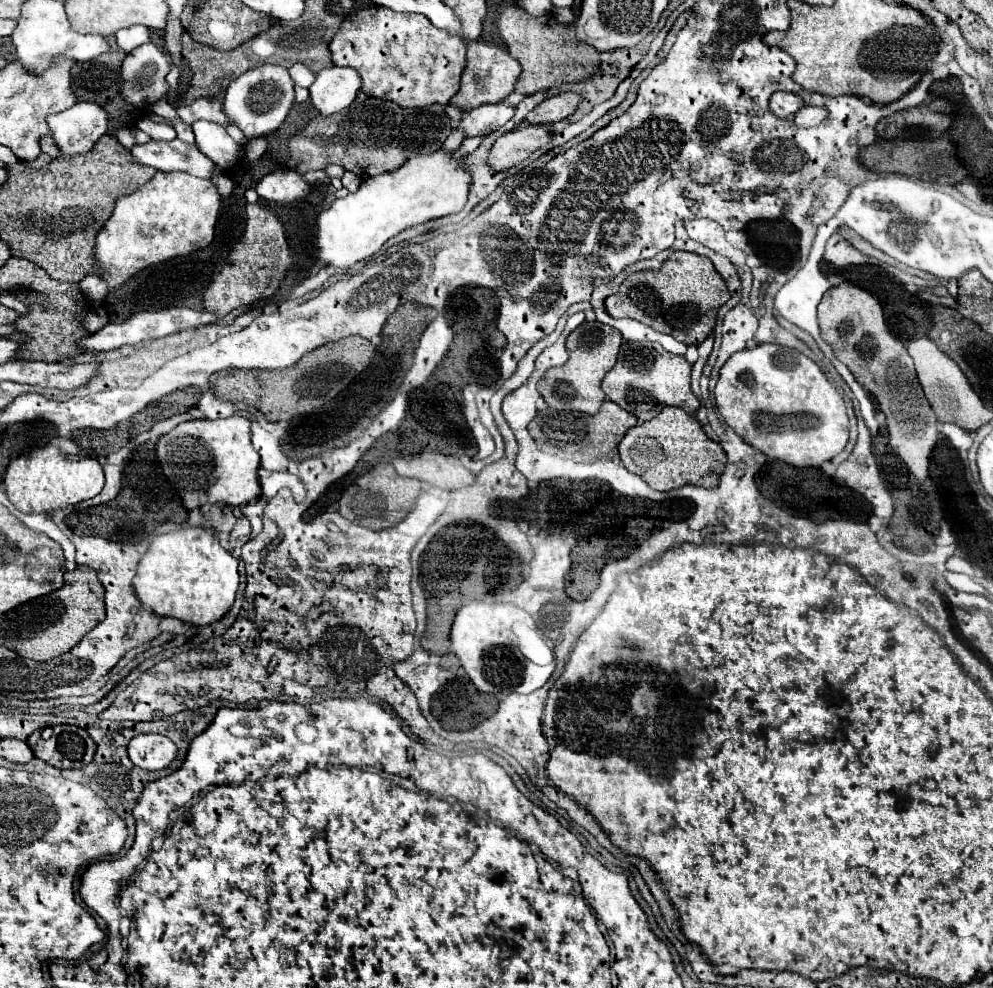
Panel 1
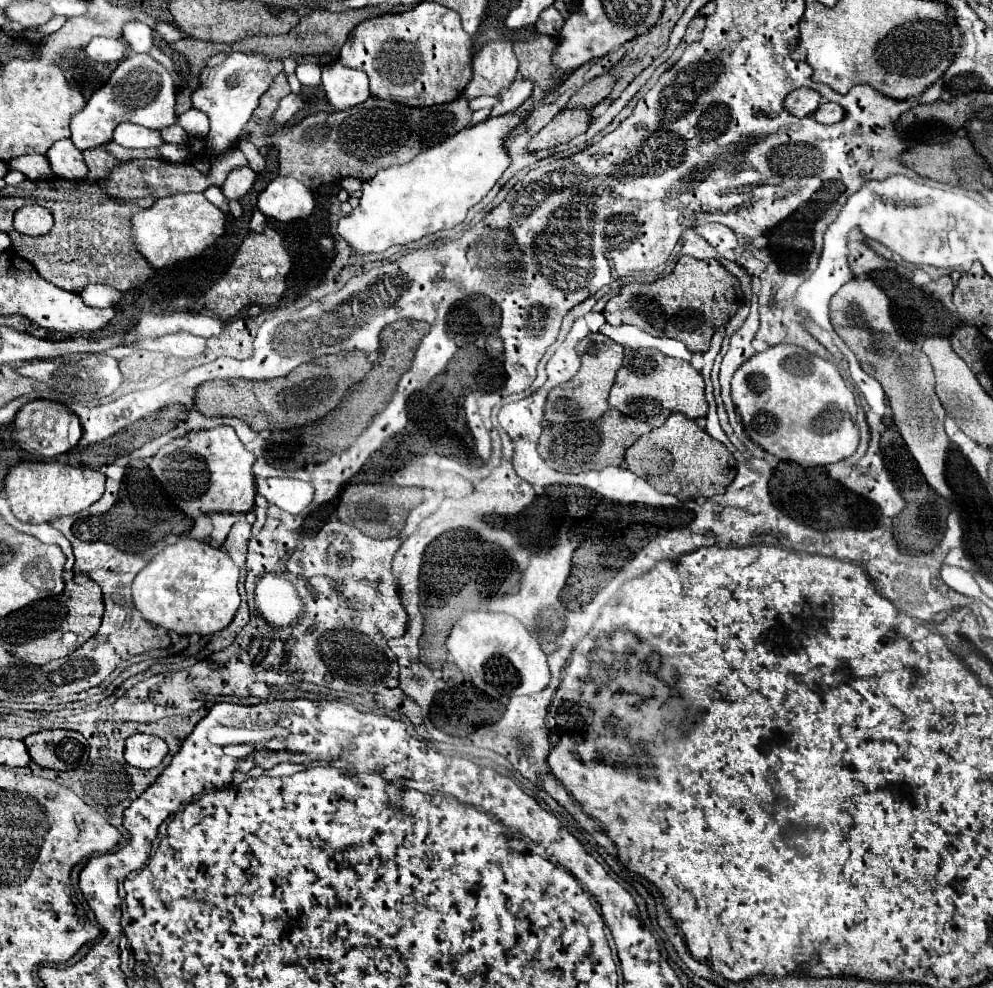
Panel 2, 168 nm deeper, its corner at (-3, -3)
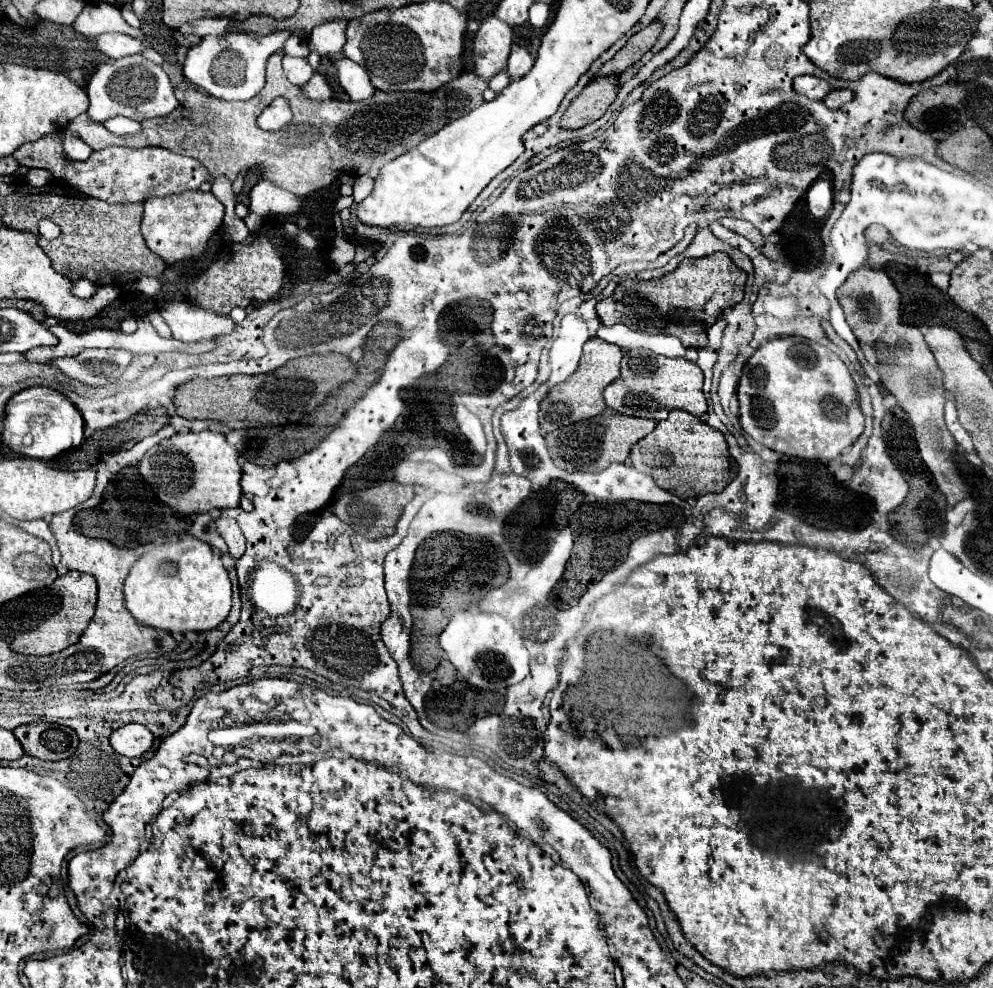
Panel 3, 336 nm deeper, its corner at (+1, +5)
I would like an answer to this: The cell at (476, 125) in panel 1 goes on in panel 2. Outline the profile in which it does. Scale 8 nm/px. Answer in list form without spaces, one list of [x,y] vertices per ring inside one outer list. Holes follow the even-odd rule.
[[[518,75],[516,81],[508,89],[502,91],[502,95],[500,95],[502,97],[502,103],[492,109],[492,117],[510,113],[512,109],[518,109],[532,95],[532,89],[534,89],[534,83],[528,81],[526,77]]]

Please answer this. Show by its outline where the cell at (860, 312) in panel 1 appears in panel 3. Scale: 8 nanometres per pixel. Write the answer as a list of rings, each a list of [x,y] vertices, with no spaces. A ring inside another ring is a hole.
[[[860,267],[848,275],[844,285],[836,291],[836,297],[844,309],[852,333],[856,333],[862,353],[880,373],[880,383],[898,399],[898,405],[906,411],[914,429],[920,457],[934,475],[938,489],[946,495],[948,505],[952,507],[966,499],[970,493],[952,461],[956,441],[944,425],[944,403],[948,395],[942,387],[942,373],[922,333],[900,323],[900,293],[896,291],[894,283],[882,269]]]

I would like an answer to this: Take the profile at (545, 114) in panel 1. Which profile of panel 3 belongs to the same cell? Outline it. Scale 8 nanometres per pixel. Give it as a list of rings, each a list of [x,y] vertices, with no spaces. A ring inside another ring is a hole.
[[[654,21],[646,29],[638,31],[636,35],[632,35],[628,39],[628,43],[608,63],[604,63],[600,67],[600,71],[598,71],[596,77],[610,77],[610,73],[616,73],[616,75],[624,73],[628,67],[632,67],[636,61],[640,61],[640,57],[646,51],[652,49],[650,47],[650,37],[652,37],[652,45],[654,45],[656,39],[658,39],[658,35],[660,35],[660,31],[662,31],[662,23],[660,21]]]

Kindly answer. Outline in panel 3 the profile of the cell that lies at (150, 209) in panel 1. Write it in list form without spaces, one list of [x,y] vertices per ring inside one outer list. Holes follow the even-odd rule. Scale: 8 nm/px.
[[[200,189],[184,191],[168,197],[150,197],[144,201],[142,235],[152,253],[160,255],[166,263],[176,263],[182,259],[198,257],[210,235],[222,225],[224,207],[212,193],[202,193]]]

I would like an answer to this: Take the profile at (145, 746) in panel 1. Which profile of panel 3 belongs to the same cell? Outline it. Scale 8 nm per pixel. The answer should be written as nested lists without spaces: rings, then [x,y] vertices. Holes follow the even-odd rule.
[[[128,723],[110,735],[110,745],[114,747],[114,751],[126,757],[142,757],[152,749],[152,743],[152,733],[140,723]]]

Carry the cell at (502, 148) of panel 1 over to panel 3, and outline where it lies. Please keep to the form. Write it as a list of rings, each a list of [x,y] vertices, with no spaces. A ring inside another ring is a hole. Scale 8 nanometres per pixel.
[[[600,77],[596,81],[590,81],[584,91],[568,105],[560,119],[562,129],[580,129],[584,125],[590,125],[592,121],[600,119],[604,111],[610,107],[610,103],[616,99],[616,83],[618,77]]]

